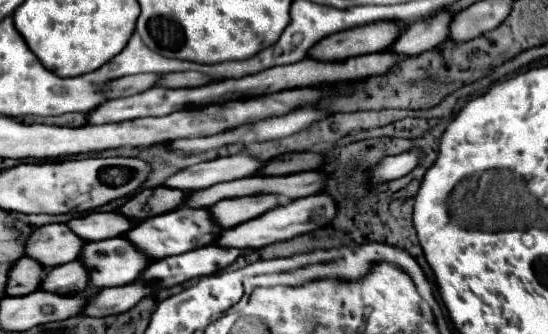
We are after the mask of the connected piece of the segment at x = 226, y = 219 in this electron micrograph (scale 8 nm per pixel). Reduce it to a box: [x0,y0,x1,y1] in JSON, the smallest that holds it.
[210,194,280,228]

